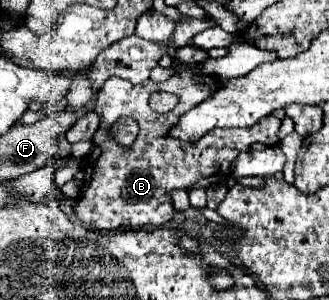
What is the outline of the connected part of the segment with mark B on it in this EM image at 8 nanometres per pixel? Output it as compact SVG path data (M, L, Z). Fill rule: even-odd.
M191 72L173 74L165 82L153 82L151 78L141 84L133 84L123 78L107 78L97 92L95 112L101 124L93 136L93 150L83 158L85 184L75 202L75 216L81 222L93 224L101 230L113 228L161 228L173 218L173 204L169 190L173 188L201 188L229 178L229 166L241 150L259 142L259 122L249 128L215 128L209 130L199 142L179 142L169 136L171 126L179 122L179 116L191 110L195 104L207 100L219 88L219 80L213 76L197 76ZM165 90L179 96L179 104L169 114L151 114L149 94ZM123 116L131 116L139 124L137 142L129 148L119 146L111 138L111 126Z

